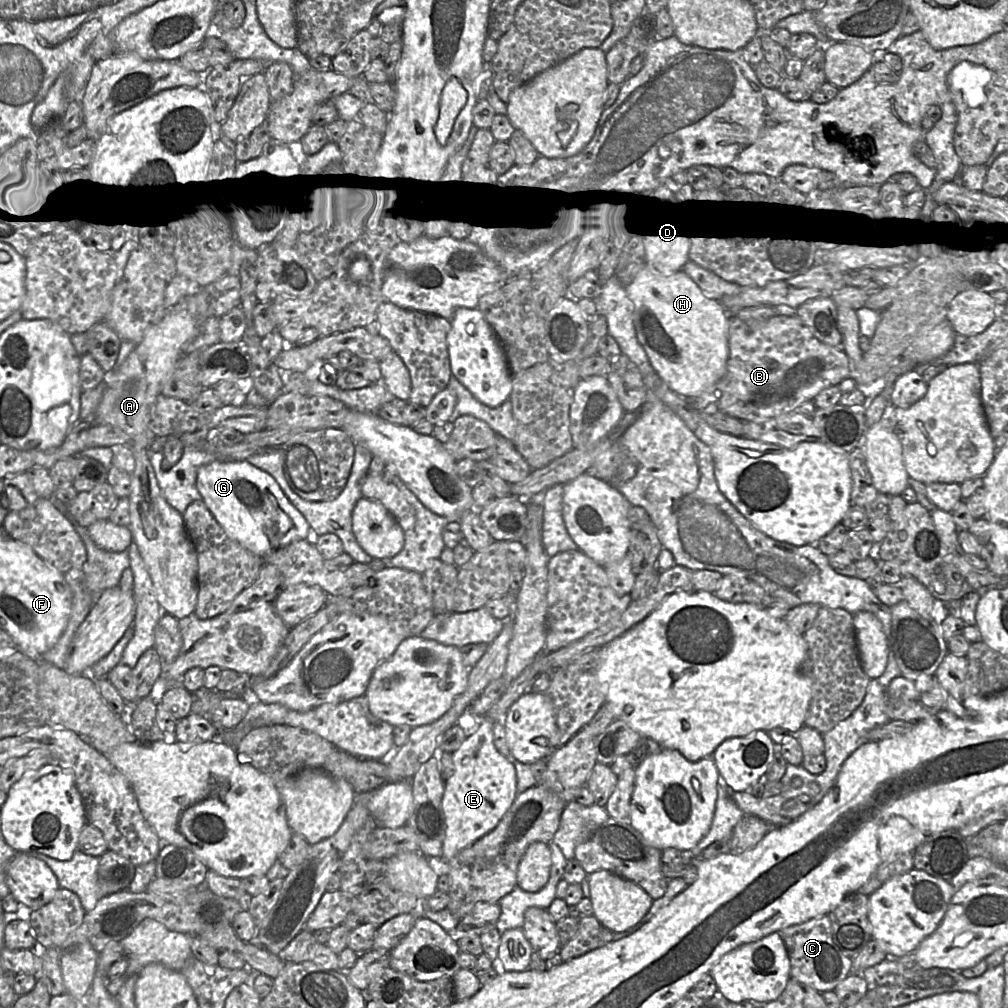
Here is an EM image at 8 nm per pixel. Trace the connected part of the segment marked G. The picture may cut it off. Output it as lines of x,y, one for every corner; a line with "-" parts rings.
214,460
197,471
196,488
229,538
264,558
293,541
305,540
309,524
274,478
245,460

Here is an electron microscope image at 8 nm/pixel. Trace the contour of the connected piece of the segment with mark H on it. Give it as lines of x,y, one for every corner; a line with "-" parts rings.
645,265
625,289
633,303
637,339
651,366
671,390
683,397
698,396
723,378
729,356
730,315
719,301
708,298
683,270
670,276
661,276
651,272

